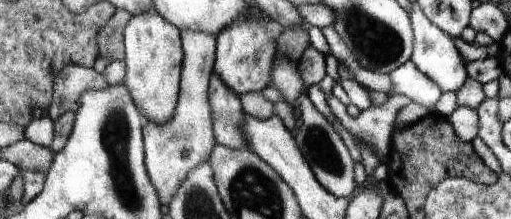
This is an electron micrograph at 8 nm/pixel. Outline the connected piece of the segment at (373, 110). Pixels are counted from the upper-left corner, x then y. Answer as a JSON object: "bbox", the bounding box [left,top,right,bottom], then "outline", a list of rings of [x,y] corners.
{"bbox":[325,93,410,163],"outline":[[[398,93],[390,94],[388,100],[381,105],[370,105],[362,111],[358,117],[348,115],[346,105],[343,105],[333,94],[325,97],[332,114],[338,118],[338,122],[373,153],[386,163],[386,155],[390,152],[391,136],[396,126],[397,114],[400,108],[410,102],[407,96]]]}

